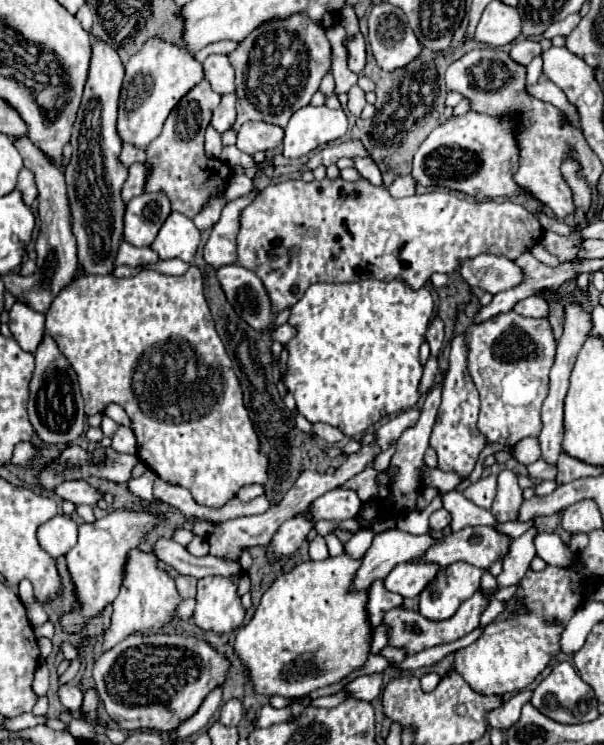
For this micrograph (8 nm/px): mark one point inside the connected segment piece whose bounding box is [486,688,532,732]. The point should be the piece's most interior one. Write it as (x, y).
(504, 717)

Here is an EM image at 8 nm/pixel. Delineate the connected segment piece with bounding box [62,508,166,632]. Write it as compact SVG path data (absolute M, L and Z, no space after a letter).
M120 508L92 524L82 524L78 528L78 544L66 554L66 562L68 562L70 576L76 584L76 594L82 608L62 618L62 626L66 630L78 632L78 628L86 622L86 618L96 616L106 604L114 602L114 598L118 596L122 588L124 568L126 568L126 560L130 552L138 550L140 544L144 544L146 534L154 530L162 520L166 520L166 516L156 514L152 510Z

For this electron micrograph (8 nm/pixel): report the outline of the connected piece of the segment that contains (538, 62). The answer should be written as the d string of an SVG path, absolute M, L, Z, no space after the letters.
M540 54L540 56L534 58L534 60L532 60L532 62L527 66L526 83L538 82L539 76L542 73L542 66L543 60Z

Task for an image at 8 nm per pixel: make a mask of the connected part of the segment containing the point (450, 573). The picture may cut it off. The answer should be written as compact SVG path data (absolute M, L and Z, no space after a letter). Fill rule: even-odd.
M466 562L450 564L420 594L420 614L428 620L448 620L458 606L480 588L484 570Z

